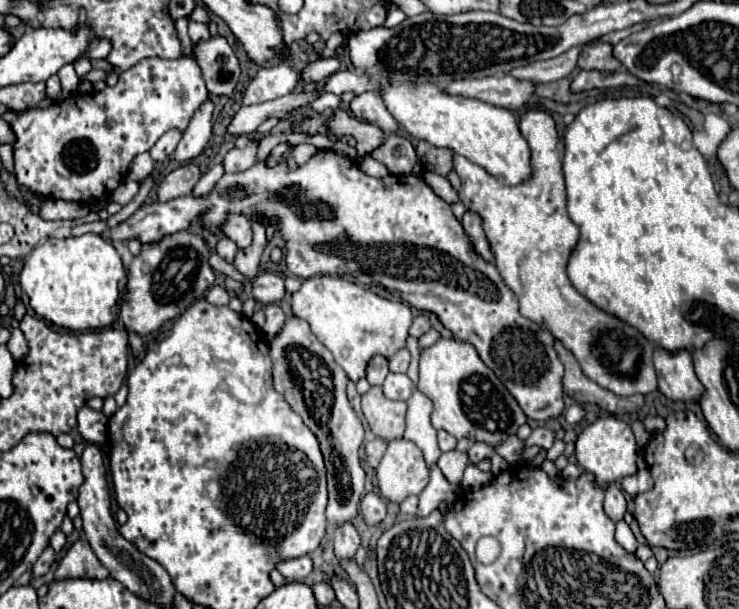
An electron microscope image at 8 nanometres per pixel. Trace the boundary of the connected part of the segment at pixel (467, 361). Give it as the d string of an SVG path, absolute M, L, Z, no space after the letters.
M440 339L432 347L420 353L420 381L418 389L434 403L432 427L442 429L460 439L470 439L500 445L510 435L518 433L518 427L526 425L528 417L520 409L518 401L508 393L500 379L482 363L474 345L458 339Z

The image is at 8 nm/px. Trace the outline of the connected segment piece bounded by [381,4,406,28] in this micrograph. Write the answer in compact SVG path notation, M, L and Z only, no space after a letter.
M391 4L388 8L388 17L386 17L386 20L381 26L385 28L392 28L401 24L404 19L406 19L404 12L396 5Z

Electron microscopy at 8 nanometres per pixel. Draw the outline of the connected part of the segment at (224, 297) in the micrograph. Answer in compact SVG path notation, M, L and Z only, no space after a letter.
M214 285L214 287L210 287L210 289L206 291L206 301L210 301L212 305L228 305L230 295L228 295L228 291L226 291L224 287Z

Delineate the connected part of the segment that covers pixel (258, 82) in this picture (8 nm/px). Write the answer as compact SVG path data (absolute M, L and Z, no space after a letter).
M280 63L272 69L260 69L248 89L244 91L244 105L256 105L264 103L282 95L288 95L298 85L298 73L288 65Z

